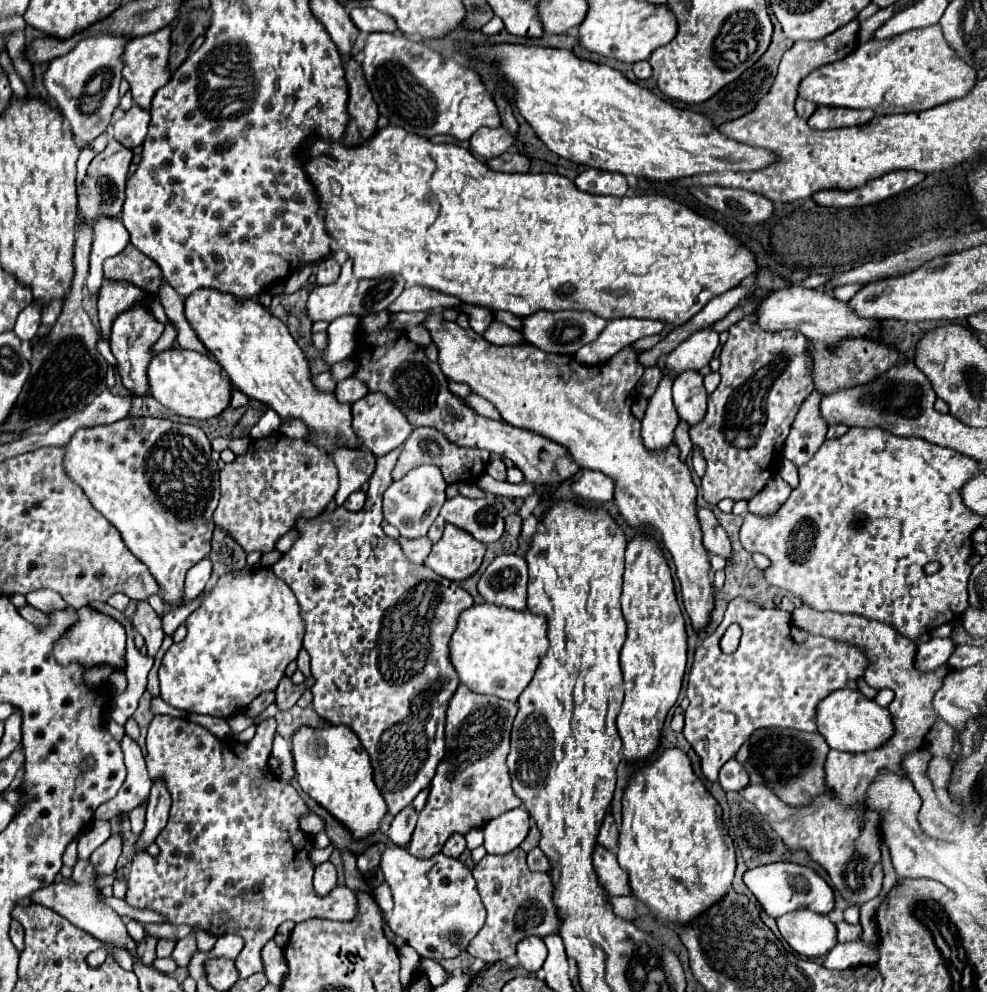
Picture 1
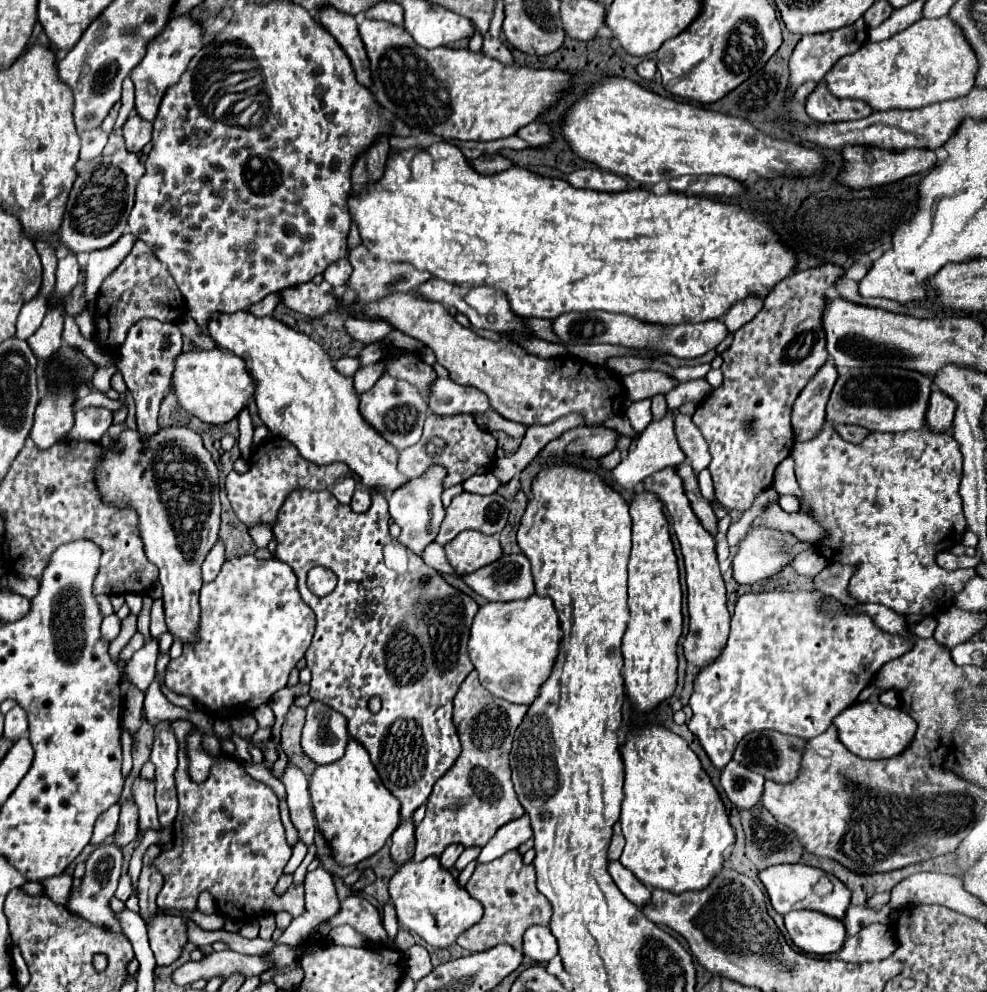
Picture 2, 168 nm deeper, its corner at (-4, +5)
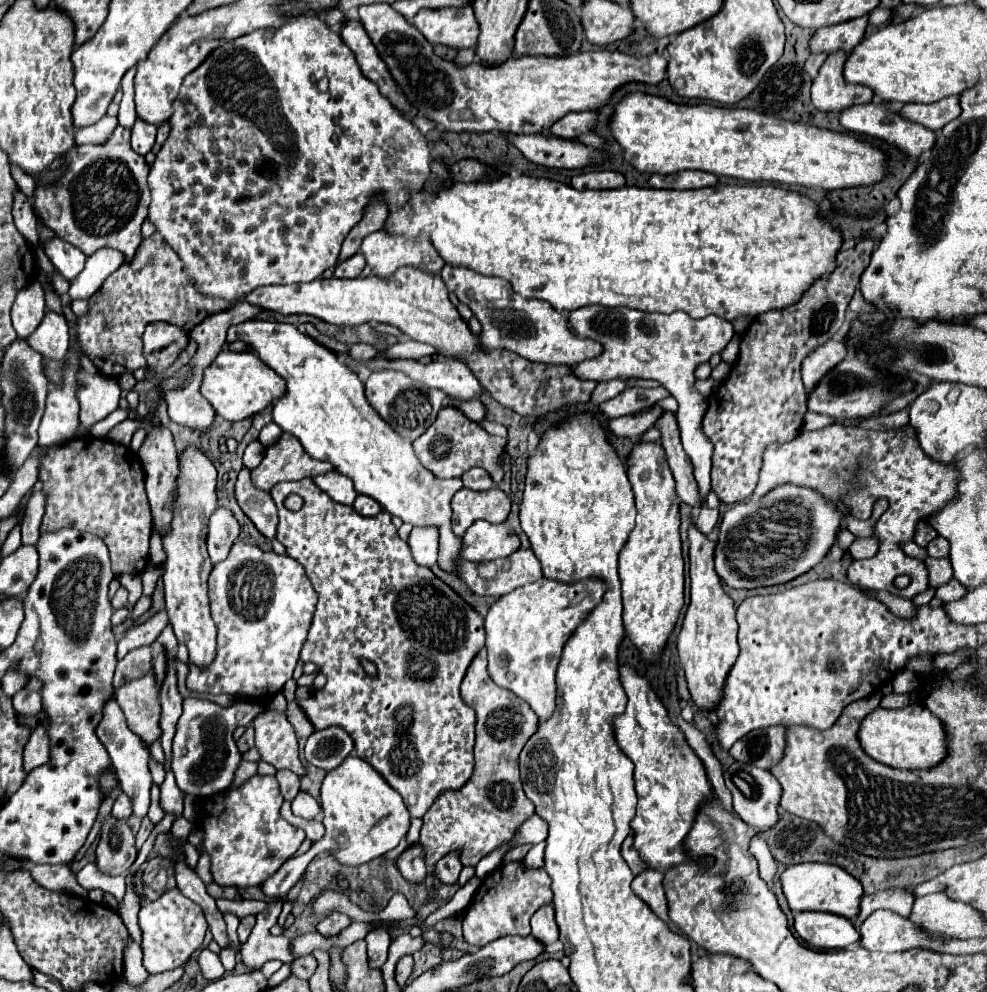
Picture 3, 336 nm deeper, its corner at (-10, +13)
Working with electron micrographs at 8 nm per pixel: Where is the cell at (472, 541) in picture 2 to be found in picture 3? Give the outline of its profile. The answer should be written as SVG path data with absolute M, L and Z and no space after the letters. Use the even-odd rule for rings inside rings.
M473 522L465 536L461 556L471 562L487 562L497 558L507 558L519 548L517 534L507 524Z

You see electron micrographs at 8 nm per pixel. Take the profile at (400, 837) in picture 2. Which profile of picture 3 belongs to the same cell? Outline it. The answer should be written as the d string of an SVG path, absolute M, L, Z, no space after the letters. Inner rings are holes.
M415 844L415 846L409 846L407 850L403 850L397 858L397 868L401 870L401 874L413 882L413 884L423 884L425 878L427 878L427 864L425 864L425 854L423 854L423 848L421 844Z

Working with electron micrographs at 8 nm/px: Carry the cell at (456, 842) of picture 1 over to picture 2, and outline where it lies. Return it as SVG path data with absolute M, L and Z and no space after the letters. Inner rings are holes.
M451 844L449 848L445 848L445 852L441 854L441 866L443 868L453 868L453 864L457 862L457 858L461 856L461 852L463 852L463 848L461 848L461 844Z

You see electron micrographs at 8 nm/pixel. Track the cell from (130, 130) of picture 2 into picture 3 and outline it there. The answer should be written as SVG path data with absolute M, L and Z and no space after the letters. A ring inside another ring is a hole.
M137 120L133 130L131 130L131 146L137 154L147 154L151 152L153 144L155 144L155 132L157 132L157 126L153 124L147 124L143 120Z

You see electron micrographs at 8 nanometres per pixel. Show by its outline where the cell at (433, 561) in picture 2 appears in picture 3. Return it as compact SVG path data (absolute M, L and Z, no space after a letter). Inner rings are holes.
M519 548L507 558L497 560L497 574L491 580L485 580L477 574L477 564L463 560L459 564L459 578L479 596L503 596L511 590L535 582L543 576L541 564L531 550Z

